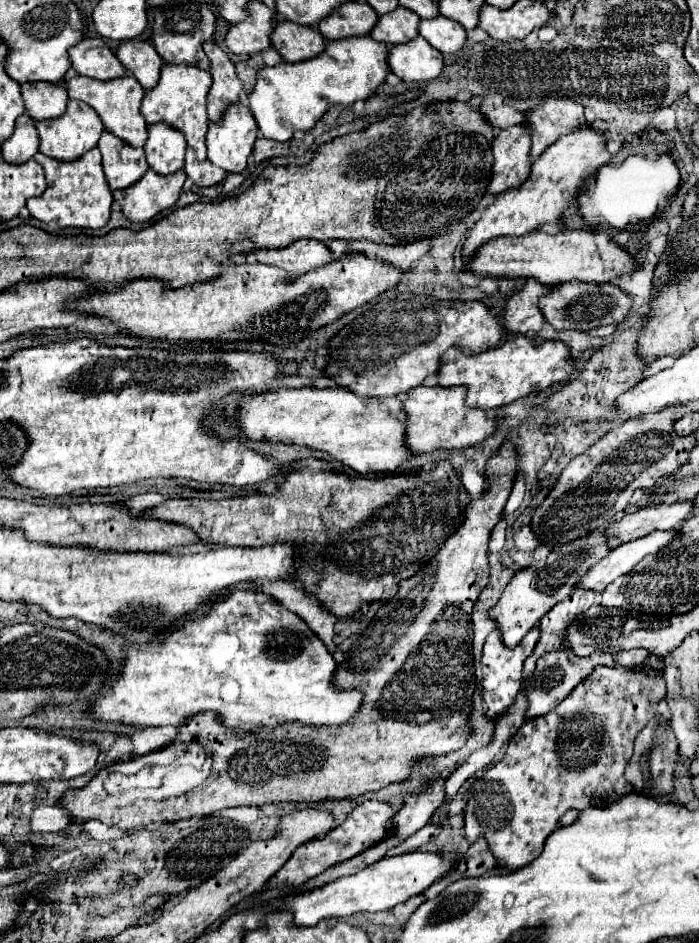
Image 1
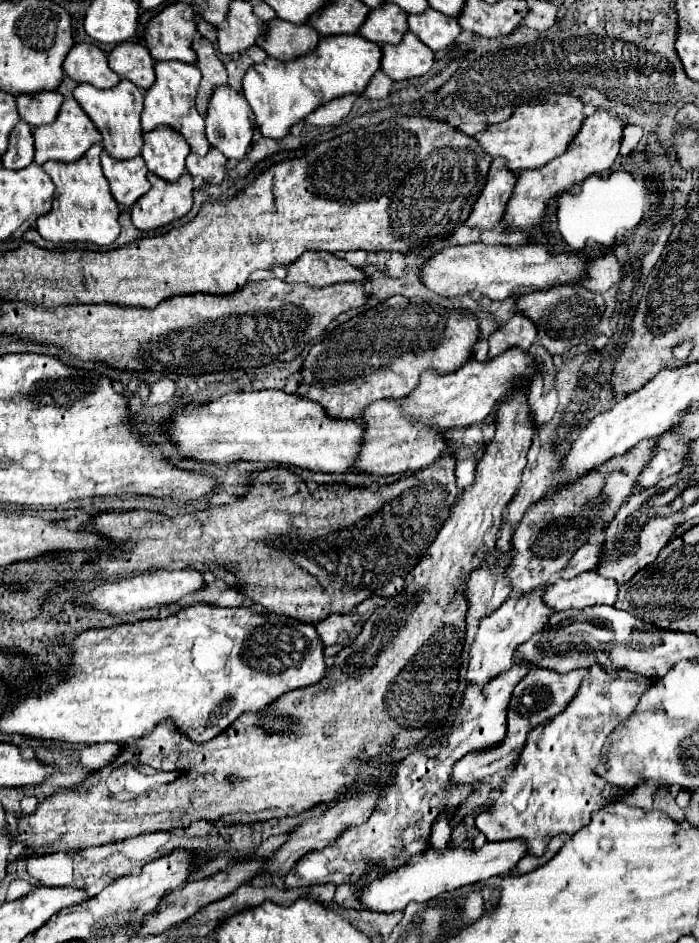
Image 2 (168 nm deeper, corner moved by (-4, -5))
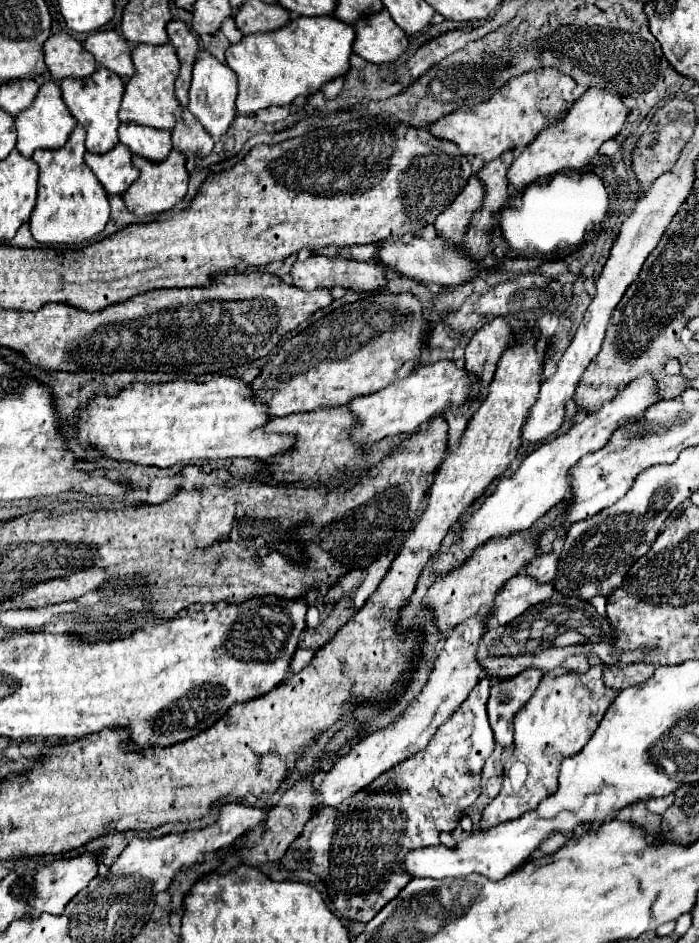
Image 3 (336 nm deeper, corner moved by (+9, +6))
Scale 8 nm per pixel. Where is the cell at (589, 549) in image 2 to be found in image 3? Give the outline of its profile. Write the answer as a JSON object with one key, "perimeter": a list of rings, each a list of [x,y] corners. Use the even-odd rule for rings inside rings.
{"perimeter":[[[547,553],[547,555],[535,557],[525,567],[525,573],[529,577],[533,577],[541,585],[549,583],[555,577],[555,571],[557,571],[557,555],[555,553]]]}

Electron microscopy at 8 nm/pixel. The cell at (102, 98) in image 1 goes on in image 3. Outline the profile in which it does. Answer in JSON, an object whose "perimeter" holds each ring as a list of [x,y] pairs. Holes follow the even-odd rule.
{"perimeter":[[[99,67],[89,77],[63,79],[61,81],[61,91],[63,91],[63,101],[67,103],[71,115],[87,131],[87,137],[85,137],[87,151],[107,153],[109,149],[113,149],[119,143],[119,139],[117,139],[117,127],[119,127],[117,109],[121,105],[121,97],[123,97],[123,91],[125,91],[125,85],[123,85],[121,77],[111,73],[109,69]]]}

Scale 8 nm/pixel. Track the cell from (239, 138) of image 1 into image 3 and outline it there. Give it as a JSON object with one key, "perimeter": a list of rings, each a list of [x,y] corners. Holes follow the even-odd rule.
{"perimeter":[[[199,49],[197,61],[193,65],[193,83],[187,107],[213,137],[223,135],[229,129],[231,121],[235,119],[235,97],[237,97],[237,81],[235,73],[231,73],[231,67],[219,63],[217,57],[211,55],[207,49]]]}

